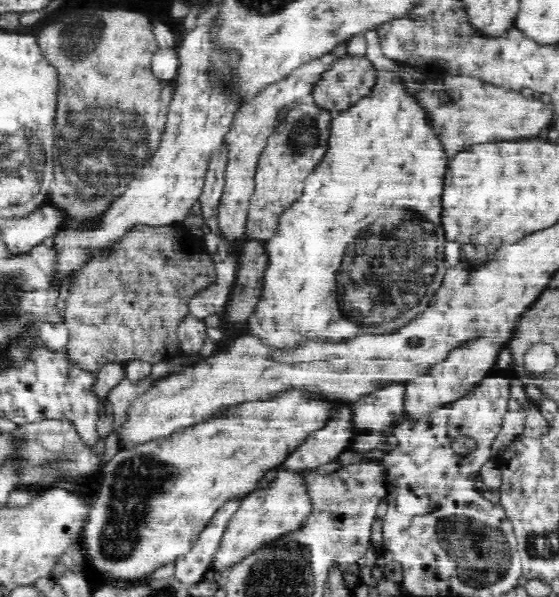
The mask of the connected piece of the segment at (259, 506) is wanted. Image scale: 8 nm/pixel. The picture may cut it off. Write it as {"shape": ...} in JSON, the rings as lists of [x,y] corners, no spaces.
{"shape":[[[285,468],[278,470],[268,488],[256,489],[242,498],[242,506],[225,522],[219,545],[211,556],[209,568],[213,572],[227,572],[265,544],[272,543],[284,533],[299,529],[303,516],[308,514],[308,497],[301,476]]]}

